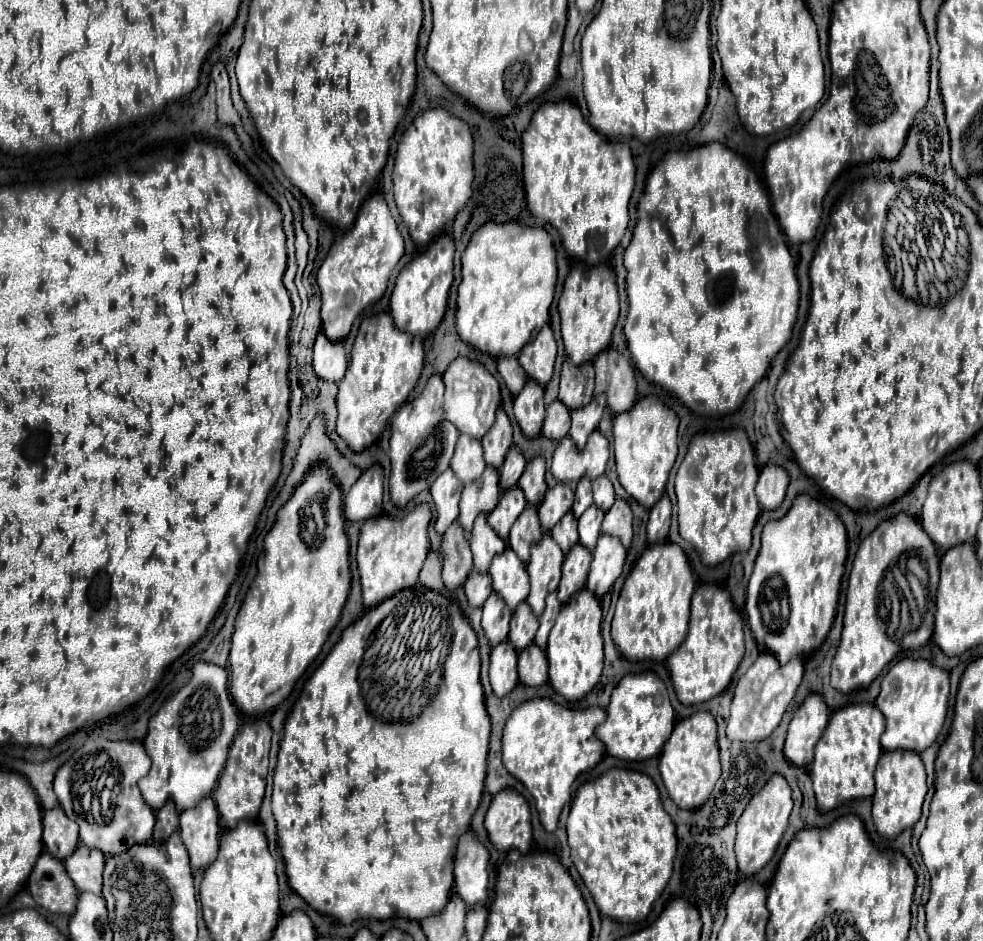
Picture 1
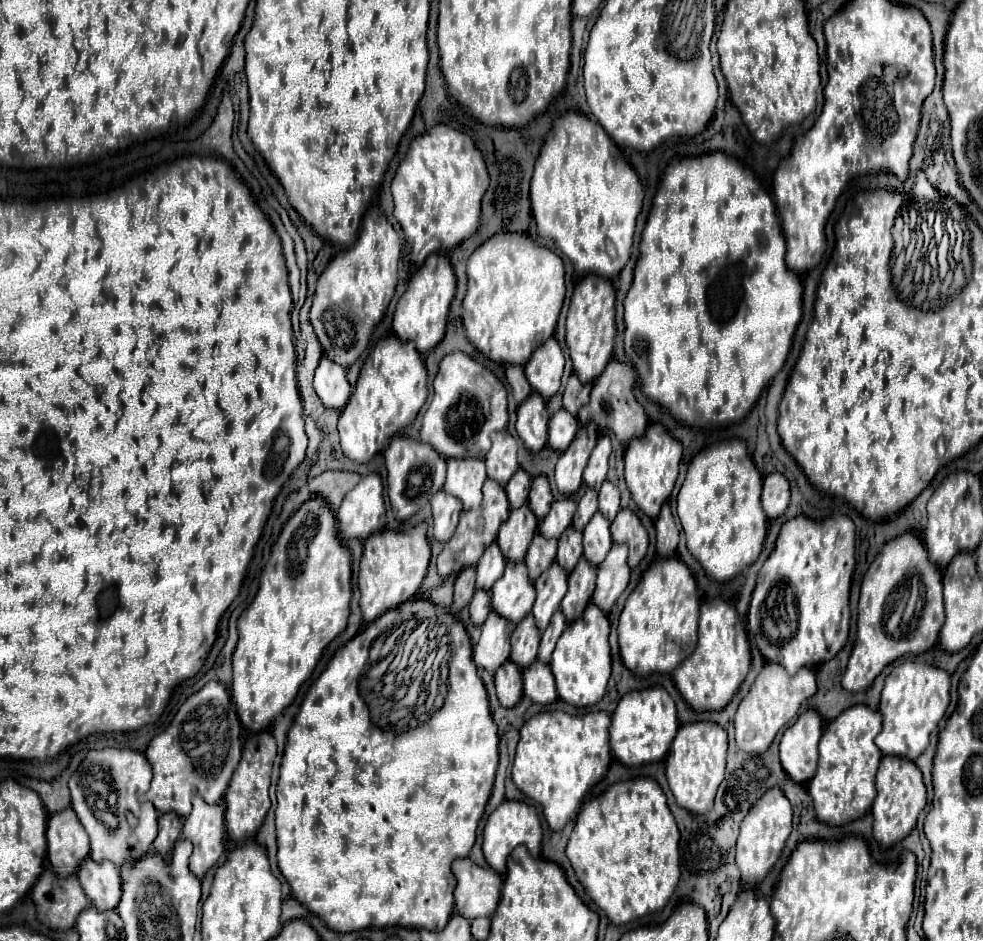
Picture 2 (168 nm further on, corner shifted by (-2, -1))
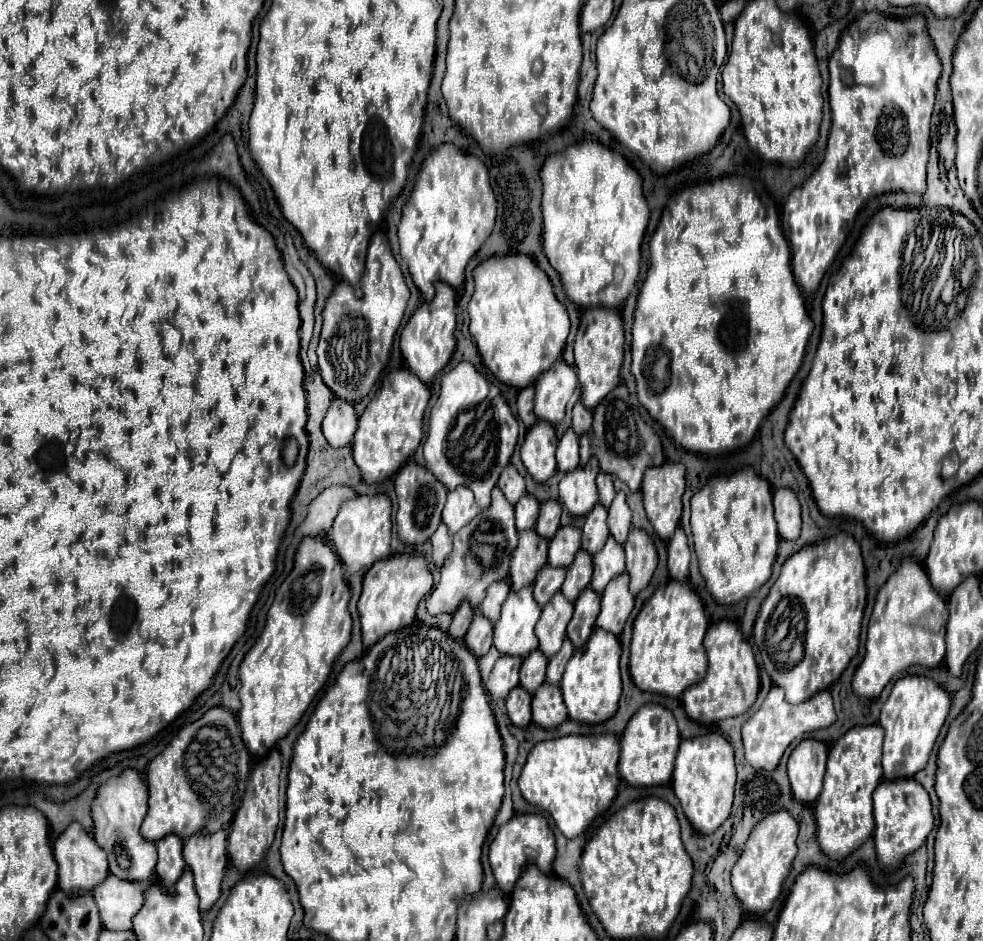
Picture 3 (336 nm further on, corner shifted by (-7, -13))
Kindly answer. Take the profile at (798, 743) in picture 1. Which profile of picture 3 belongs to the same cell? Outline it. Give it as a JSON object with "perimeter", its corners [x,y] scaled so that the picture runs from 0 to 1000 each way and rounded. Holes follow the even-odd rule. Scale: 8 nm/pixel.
{"perimeter":[[[819,785],[807,796],[801,821],[805,830],[805,841],[811,851],[819,855],[829,853],[837,836],[839,811],[841,811],[841,794],[835,787]]]}

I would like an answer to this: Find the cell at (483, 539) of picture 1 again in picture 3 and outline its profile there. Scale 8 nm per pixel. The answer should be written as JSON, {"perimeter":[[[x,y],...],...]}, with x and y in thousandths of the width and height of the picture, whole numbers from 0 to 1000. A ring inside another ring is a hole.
{"perimeter":[[[508,617],[508,620],[502,620],[497,626],[495,626],[495,632],[487,645],[487,649],[499,658],[502,662],[508,658],[508,649],[516,637],[516,630],[518,630],[518,617]]]}

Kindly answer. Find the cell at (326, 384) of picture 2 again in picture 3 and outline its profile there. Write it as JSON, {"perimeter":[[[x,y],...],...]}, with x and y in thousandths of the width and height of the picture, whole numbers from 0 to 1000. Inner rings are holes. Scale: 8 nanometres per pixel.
{"perimeter":[[[339,424],[329,447],[329,460],[337,475],[353,475],[359,471],[363,458],[363,439],[355,426]]]}

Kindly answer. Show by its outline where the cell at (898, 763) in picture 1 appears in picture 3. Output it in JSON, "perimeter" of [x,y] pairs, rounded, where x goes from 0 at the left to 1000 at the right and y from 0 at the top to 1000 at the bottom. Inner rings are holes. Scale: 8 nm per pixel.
{"perimeter":[[[908,828],[908,830],[896,830],[894,836],[888,843],[888,866],[890,866],[890,902],[892,902],[892,915],[900,926],[910,926],[919,919],[921,911],[933,904],[945,883],[949,881],[949,864],[947,864],[947,851],[937,832],[931,828]]]}

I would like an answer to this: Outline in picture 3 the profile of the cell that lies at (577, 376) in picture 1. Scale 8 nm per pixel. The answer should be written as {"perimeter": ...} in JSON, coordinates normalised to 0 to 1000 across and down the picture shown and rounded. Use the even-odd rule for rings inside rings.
{"perimeter":[[[587,426],[583,433],[583,458],[589,464],[595,460],[601,460],[601,450],[603,450],[603,437],[595,435],[593,428]]]}

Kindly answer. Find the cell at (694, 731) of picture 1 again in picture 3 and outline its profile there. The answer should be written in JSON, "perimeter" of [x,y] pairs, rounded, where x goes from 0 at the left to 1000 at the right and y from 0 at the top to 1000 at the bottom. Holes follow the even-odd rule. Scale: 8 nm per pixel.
{"perimeter":[[[733,779],[693,787],[685,817],[685,841],[693,851],[701,875],[711,885],[727,885],[742,868],[748,847],[748,826],[746,794]]]}

